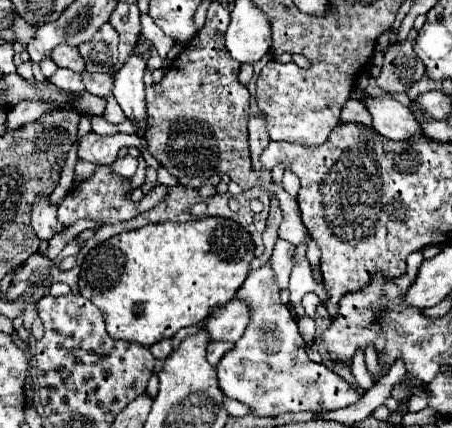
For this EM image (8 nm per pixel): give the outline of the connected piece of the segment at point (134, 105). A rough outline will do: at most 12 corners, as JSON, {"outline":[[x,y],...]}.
{"outline":[[133,44],[125,64],[113,76],[113,96],[143,136],[145,62]]}

